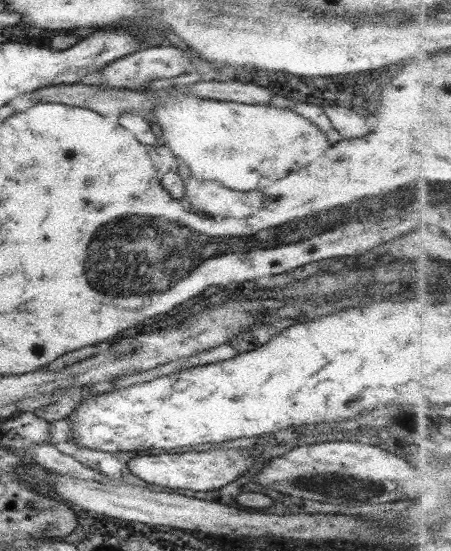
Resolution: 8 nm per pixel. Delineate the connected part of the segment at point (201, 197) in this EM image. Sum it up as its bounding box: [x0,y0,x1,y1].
[184,175,264,219]

